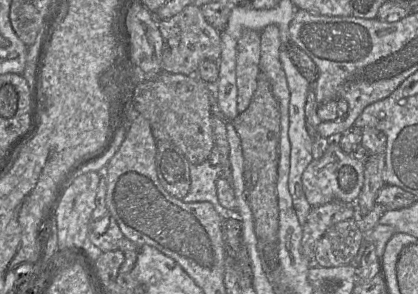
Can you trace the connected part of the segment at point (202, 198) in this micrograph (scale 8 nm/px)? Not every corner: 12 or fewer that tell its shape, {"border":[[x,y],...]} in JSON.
{"border":[[209,160],[190,164],[190,190],[185,203],[218,200],[216,182],[224,167]]}

